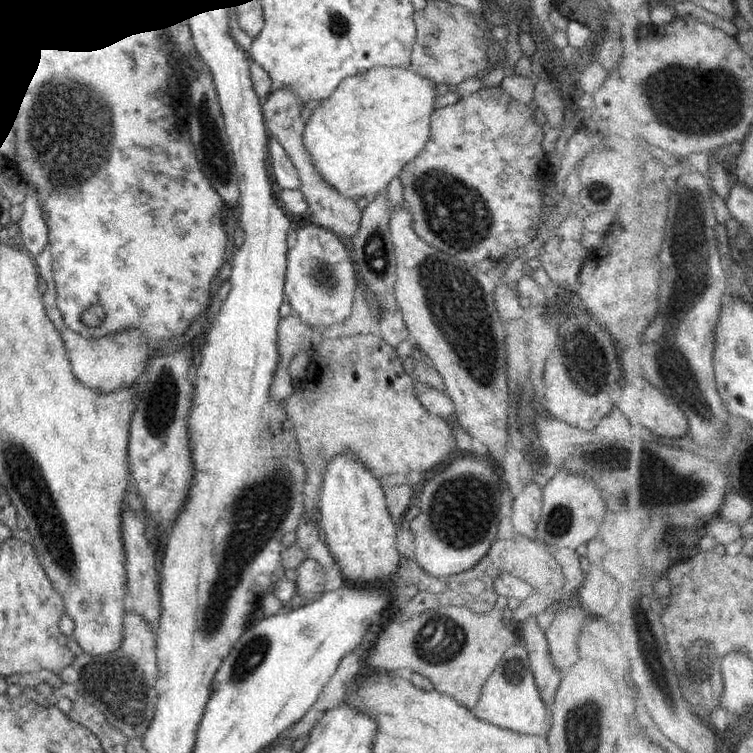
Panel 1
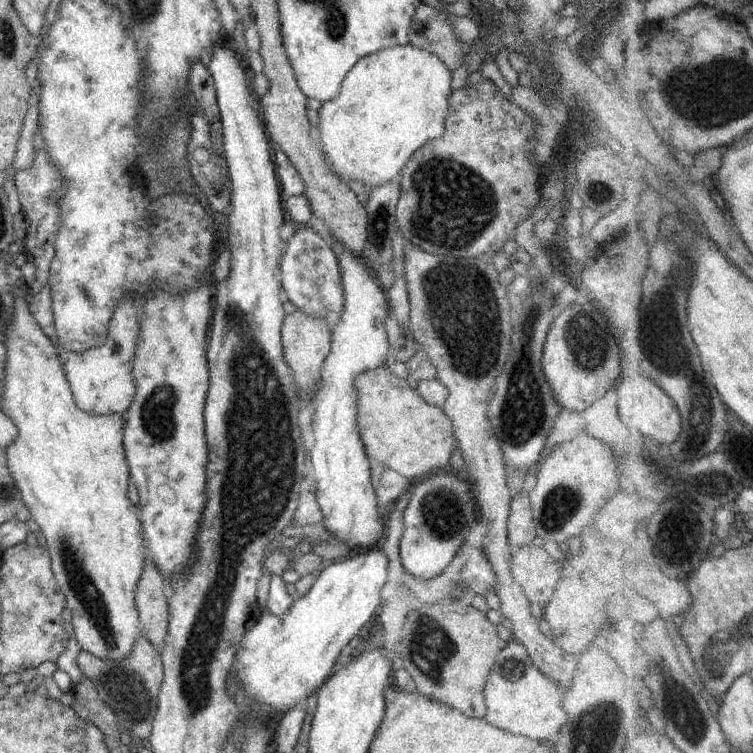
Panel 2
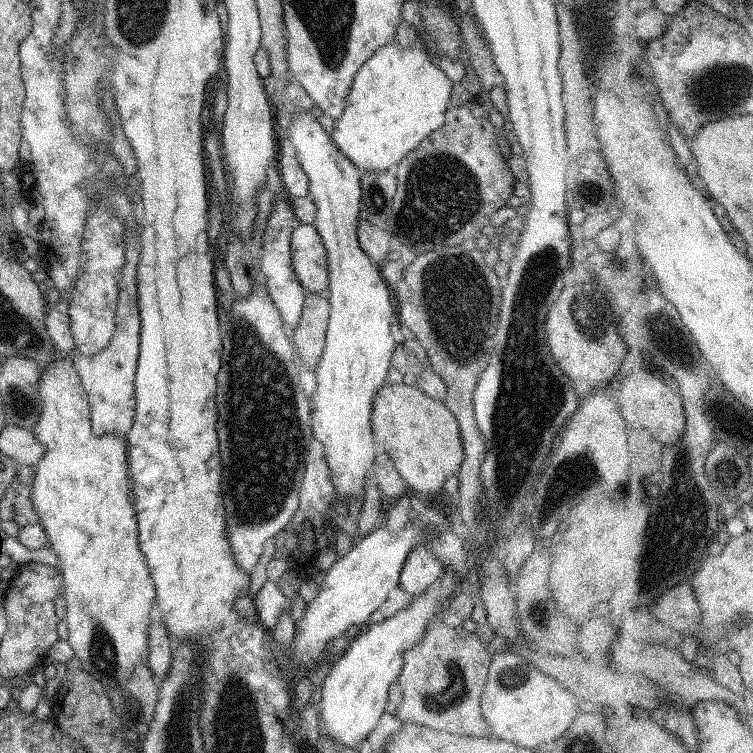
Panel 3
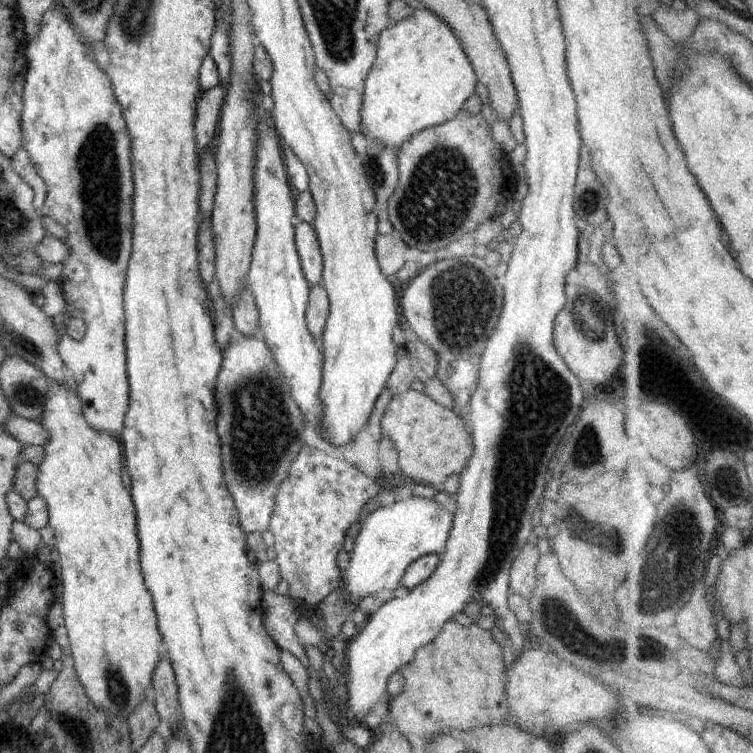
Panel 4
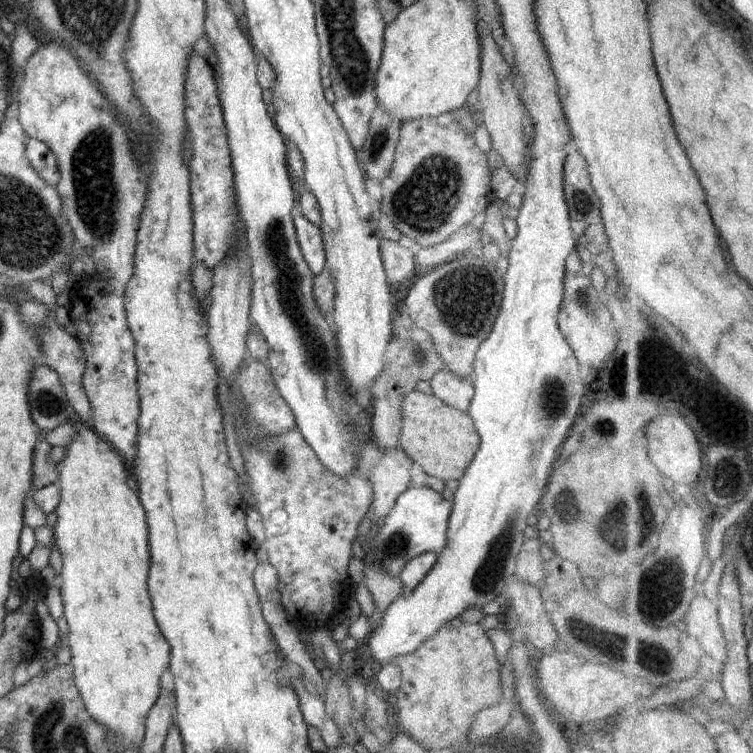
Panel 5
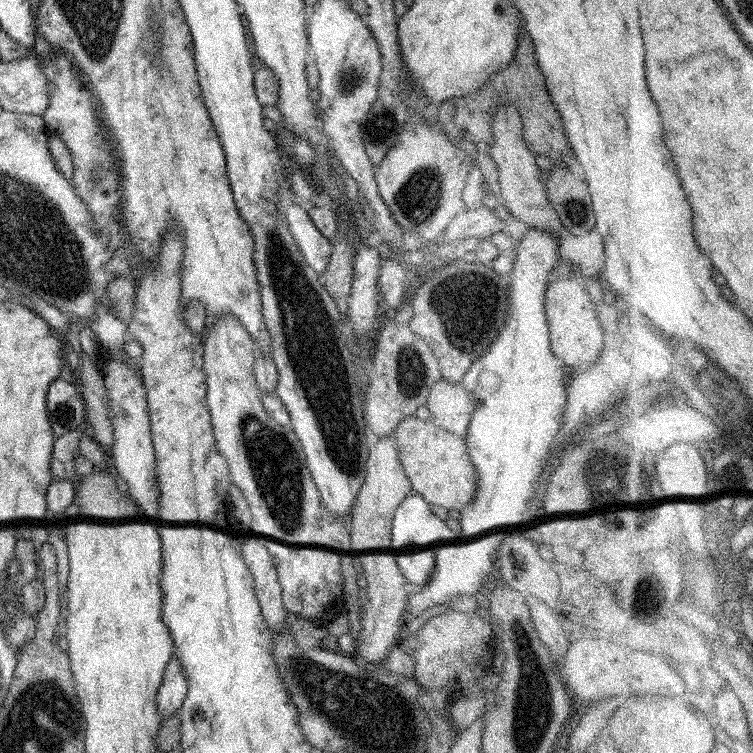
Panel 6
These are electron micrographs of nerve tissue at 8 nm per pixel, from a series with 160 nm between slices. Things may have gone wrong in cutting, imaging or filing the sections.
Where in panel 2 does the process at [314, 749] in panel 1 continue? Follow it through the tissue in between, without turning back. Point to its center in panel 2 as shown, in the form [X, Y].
[350, 708]

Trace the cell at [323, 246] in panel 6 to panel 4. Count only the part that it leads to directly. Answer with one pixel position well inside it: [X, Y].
[305, 237]

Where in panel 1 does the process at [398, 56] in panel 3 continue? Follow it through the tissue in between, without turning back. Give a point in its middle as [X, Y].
[359, 139]

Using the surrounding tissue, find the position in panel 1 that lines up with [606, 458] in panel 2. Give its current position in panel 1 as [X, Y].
[611, 463]

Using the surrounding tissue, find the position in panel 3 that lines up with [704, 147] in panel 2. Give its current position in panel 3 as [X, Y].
[701, 142]

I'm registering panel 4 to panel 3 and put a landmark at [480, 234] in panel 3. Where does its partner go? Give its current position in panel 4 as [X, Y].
[487, 241]

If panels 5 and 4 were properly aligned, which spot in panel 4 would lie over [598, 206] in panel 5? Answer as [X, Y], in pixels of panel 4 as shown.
[598, 206]

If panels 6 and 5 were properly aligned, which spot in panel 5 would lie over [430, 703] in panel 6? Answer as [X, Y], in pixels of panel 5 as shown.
[417, 716]

